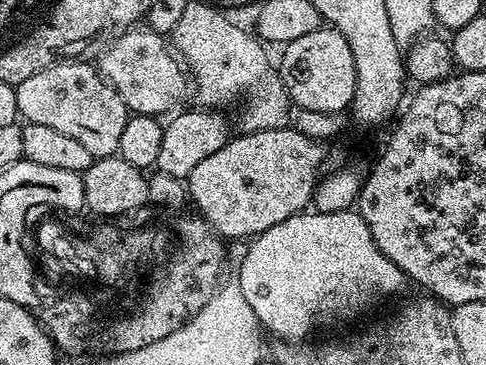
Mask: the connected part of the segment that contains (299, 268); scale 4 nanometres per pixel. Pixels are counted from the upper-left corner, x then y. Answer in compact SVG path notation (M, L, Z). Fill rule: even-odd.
M354 209L328 213L303 211L258 234L249 245L238 269L238 289L259 324L269 334L272 332L279 340L290 343L305 340L308 333L333 318L354 318L378 299L400 292L406 284L403 273L376 247L368 225Z

